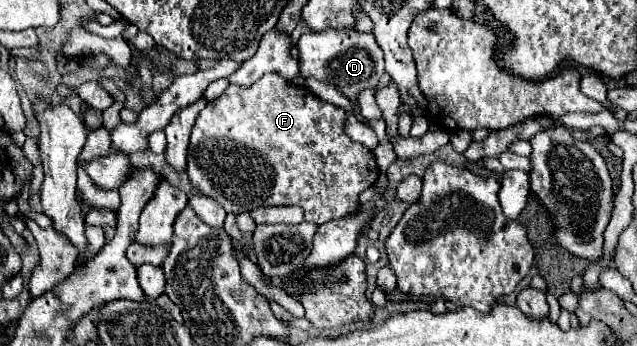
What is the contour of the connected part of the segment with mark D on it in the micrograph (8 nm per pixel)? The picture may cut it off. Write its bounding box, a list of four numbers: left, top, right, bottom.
[297,30,383,114]

